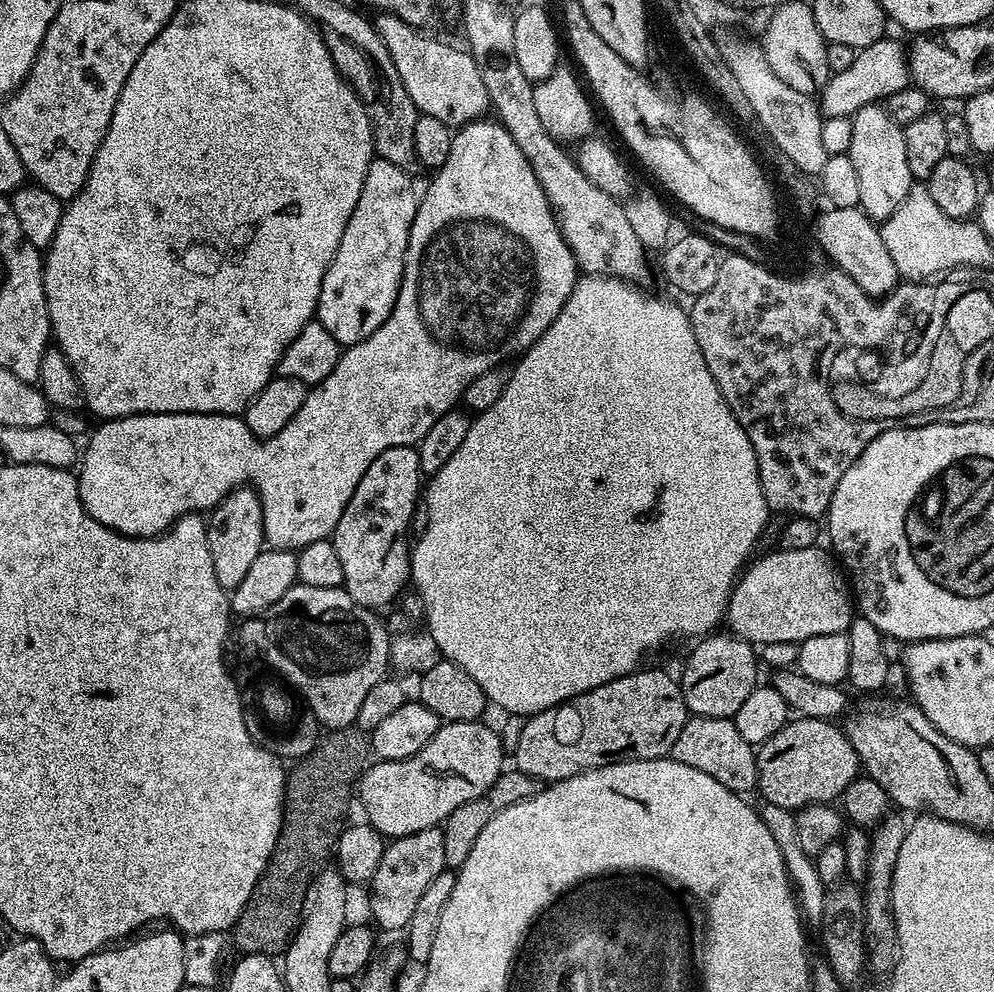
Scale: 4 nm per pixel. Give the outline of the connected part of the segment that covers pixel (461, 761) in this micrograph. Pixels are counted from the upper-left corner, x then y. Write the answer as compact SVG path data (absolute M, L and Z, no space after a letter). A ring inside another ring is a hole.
M449 720L441 723L434 738L405 760L381 760L373 763L373 768L359 777L360 783L360 804L364 807L367 823L371 824L375 832L379 832L385 838L398 836L409 836L418 834L418 830L430 830L431 828L443 825L444 820L462 802L470 802L470 798L478 798L478 794L486 794L490 786L499 778L500 773L505 771L504 744L500 736L480 720L467 720L466 722L454 722Z

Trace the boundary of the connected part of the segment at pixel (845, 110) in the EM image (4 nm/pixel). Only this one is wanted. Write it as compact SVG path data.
M885 38L859 49L847 70L831 73L826 86L818 94L818 103L827 118L853 117L858 110L887 101L889 96L898 94L898 90L909 87L909 84L910 56L905 45L903 48L898 41Z

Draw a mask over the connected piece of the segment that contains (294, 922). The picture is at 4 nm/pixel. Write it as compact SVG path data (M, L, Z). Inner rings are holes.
M355 726L333 728L321 735L314 750L310 750L310 754L301 756L291 765L284 781L284 823L280 826L280 837L274 846L268 865L260 875L260 881L256 883L256 888L248 899L248 904L236 920L235 928L230 932L231 943L233 940L241 948L239 950L241 953L263 952L265 956L275 957L283 953L292 941L296 929L300 926L300 918L304 914L306 890L333 859L336 839L340 837L346 824L344 815L348 812L348 788L340 776L359 777L365 767L364 759L369 759L369 756L370 740L364 730Z

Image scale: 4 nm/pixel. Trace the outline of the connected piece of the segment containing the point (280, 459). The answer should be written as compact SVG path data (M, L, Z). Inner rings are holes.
M488 119L474 120L471 124L455 129L446 162L441 168L435 169L433 176L436 177L429 182L425 192L423 189L419 197L414 222L410 226L402 282L398 290L398 298L394 302L394 310L388 315L386 322L378 326L374 334L370 334L370 338L357 344L349 344L341 351L338 366L334 366L334 370L330 370L328 377L309 391L306 402L302 402L302 407L298 409L298 414L294 414L294 418L290 418L290 422L286 422L286 426L282 426L278 434L261 440L245 426L240 416L223 416L222 414L190 414L189 412L138 414L97 423L96 433L94 428L91 435L87 437L88 445L82 448L82 459L78 464L80 497L88 513L98 522L102 522L102 526L113 528L115 532L121 532L124 536L160 536L183 516L207 513L220 504L222 498L226 498L226 494L230 494L235 488L247 486L255 490L262 502L264 539L268 548L299 550L305 548L310 542L327 540L338 526L338 518L342 518L342 510L346 502L350 502L362 474L366 474L370 462L374 462L374 458L378 458L382 450L407 444L419 445L426 430L434 426L438 417L453 411L461 403L465 388L470 386L470 382L474 382L474 378L478 378L478 374L486 374L486 370L499 368L508 362L508 359L511 361L527 352L530 346L534 346L534 342L542 338L550 322L558 318L566 298L570 298L574 290L578 279L576 259L570 246L560 234L560 225L556 222L552 206L548 203L542 186L536 180L536 171L529 166L528 159L512 141L511 134L507 132L503 124L495 119L492 119L493 121Z

